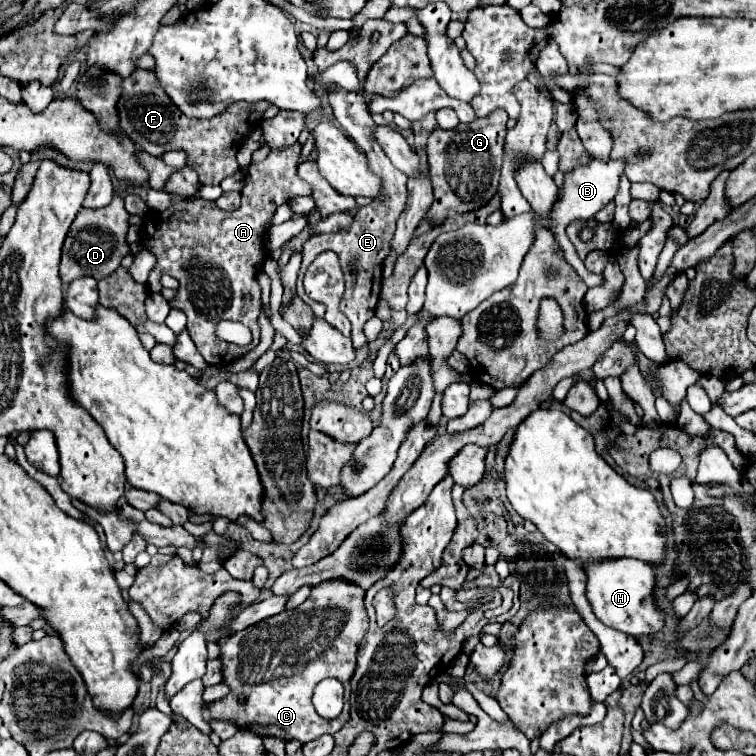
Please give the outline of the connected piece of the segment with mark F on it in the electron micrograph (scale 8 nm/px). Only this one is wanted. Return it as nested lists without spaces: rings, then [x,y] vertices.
[[[136,68],[128,78],[124,78],[122,94],[116,108],[120,114],[120,128],[136,142],[138,148],[152,156],[162,156],[168,150],[182,148],[188,152],[188,164],[192,164],[200,174],[200,182],[220,184],[226,176],[238,172],[236,148],[250,132],[258,128],[268,104],[234,102],[224,114],[212,120],[188,120],[184,118],[184,114],[180,114],[180,110],[176,110],[176,106],[172,106],[172,102],[168,102],[168,96],[164,94],[164,90],[160,90],[160,84],[156,84],[156,76],[152,74],[152,70]]]

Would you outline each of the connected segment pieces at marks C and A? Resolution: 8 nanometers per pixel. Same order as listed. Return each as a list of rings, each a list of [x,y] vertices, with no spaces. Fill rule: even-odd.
[[[322,582],[320,586],[314,586],[312,588],[312,594],[308,596],[308,600],[304,604],[300,604],[296,610],[284,610],[276,616],[270,616],[268,620],[262,620],[234,636],[228,636],[228,638],[220,638],[218,644],[220,644],[220,650],[222,650],[222,658],[224,658],[224,682],[230,686],[230,694],[224,698],[224,700],[218,700],[218,702],[212,702],[212,704],[204,704],[204,720],[210,720],[210,718],[222,718],[222,720],[230,720],[230,722],[236,722],[240,728],[246,728],[246,730],[252,730],[254,734],[258,736],[274,736],[274,738],[282,738],[282,740],[300,740],[300,742],[310,742],[322,734],[336,734],[350,718],[350,678],[352,678],[352,670],[356,668],[356,650],[358,650],[358,644],[364,640],[364,634],[368,630],[368,616],[366,616],[366,610],[364,610],[364,590],[360,590],[358,586],[348,586],[346,582]],[[324,678],[338,678],[342,684],[344,684],[344,710],[338,718],[334,720],[324,720],[322,716],[316,714],[314,706],[312,706],[312,692],[316,688],[318,682],[322,682]],[[238,696],[244,696],[246,702],[242,704],[238,700]]]
[[[294,142],[288,148],[272,150],[260,164],[250,164],[242,206],[234,212],[220,210],[214,202],[204,198],[182,198],[172,194],[170,208],[164,212],[146,212],[144,216],[140,244],[156,256],[156,272],[170,274],[178,280],[178,292],[170,300],[170,306],[188,316],[186,330],[210,366],[228,366],[260,342],[258,316],[262,308],[262,290],[256,276],[268,258],[264,234],[278,206],[296,196],[312,194],[310,184],[298,178],[296,168],[304,160],[316,160],[316,152],[318,150],[314,148],[306,158],[302,158],[302,144]],[[222,318],[250,326],[254,342],[244,348],[220,342],[214,330]]]

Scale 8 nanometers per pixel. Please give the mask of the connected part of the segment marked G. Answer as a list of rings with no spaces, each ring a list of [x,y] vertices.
[[[494,110],[486,118],[476,118],[468,124],[460,122],[452,130],[438,128],[430,134],[426,154],[434,186],[434,202],[428,210],[426,220],[440,224],[440,220],[446,220],[454,214],[478,210],[480,206],[484,206],[484,202],[490,202],[490,198],[498,192],[500,168],[504,160],[506,120],[508,114],[504,110]]]

